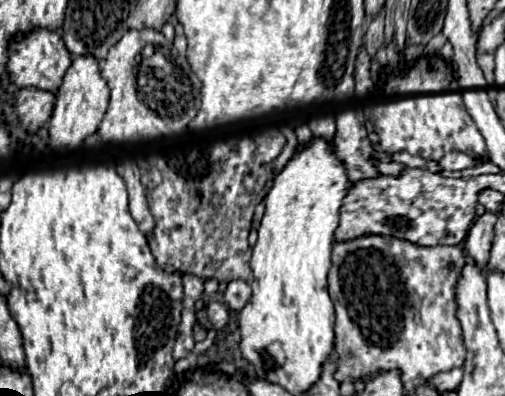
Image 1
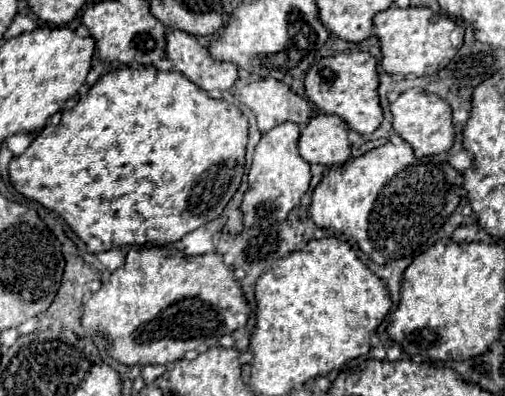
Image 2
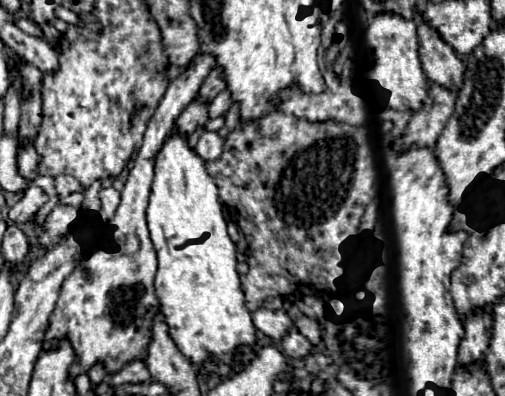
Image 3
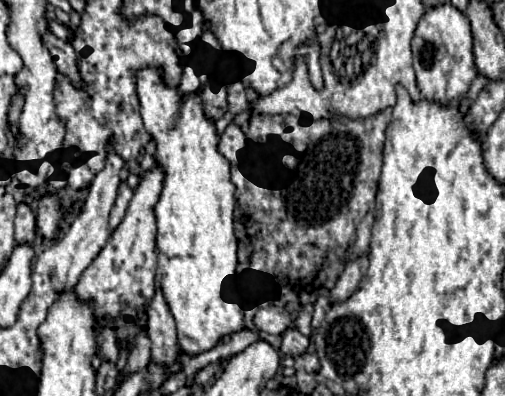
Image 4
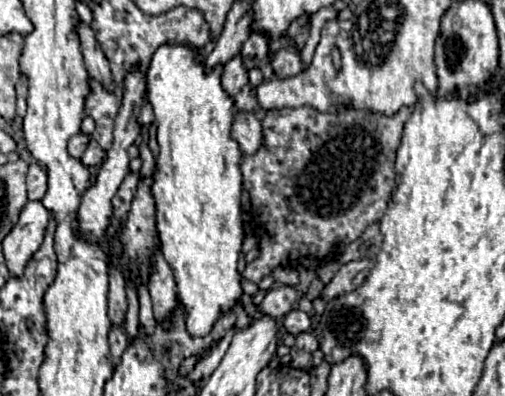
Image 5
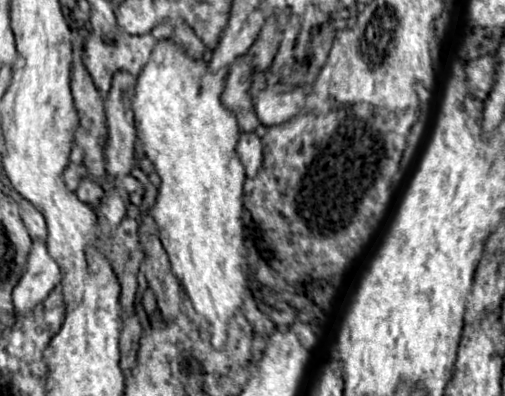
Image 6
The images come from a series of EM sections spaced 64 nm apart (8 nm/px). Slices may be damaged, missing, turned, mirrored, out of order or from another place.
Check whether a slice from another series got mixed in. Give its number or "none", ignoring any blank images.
2

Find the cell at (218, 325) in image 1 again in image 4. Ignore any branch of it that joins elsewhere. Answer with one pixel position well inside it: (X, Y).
(293, 344)

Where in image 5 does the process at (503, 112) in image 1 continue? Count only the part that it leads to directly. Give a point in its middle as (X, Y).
(4, 53)

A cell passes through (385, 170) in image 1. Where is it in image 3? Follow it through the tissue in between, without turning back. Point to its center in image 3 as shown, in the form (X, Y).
(110, 197)

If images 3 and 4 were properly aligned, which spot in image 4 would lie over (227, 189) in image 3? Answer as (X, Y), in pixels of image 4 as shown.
(244, 188)

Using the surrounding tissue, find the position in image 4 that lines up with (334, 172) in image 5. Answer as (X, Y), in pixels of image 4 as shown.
(318, 174)

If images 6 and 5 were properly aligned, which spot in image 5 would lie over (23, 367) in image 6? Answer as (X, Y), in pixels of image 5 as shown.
(18, 320)

